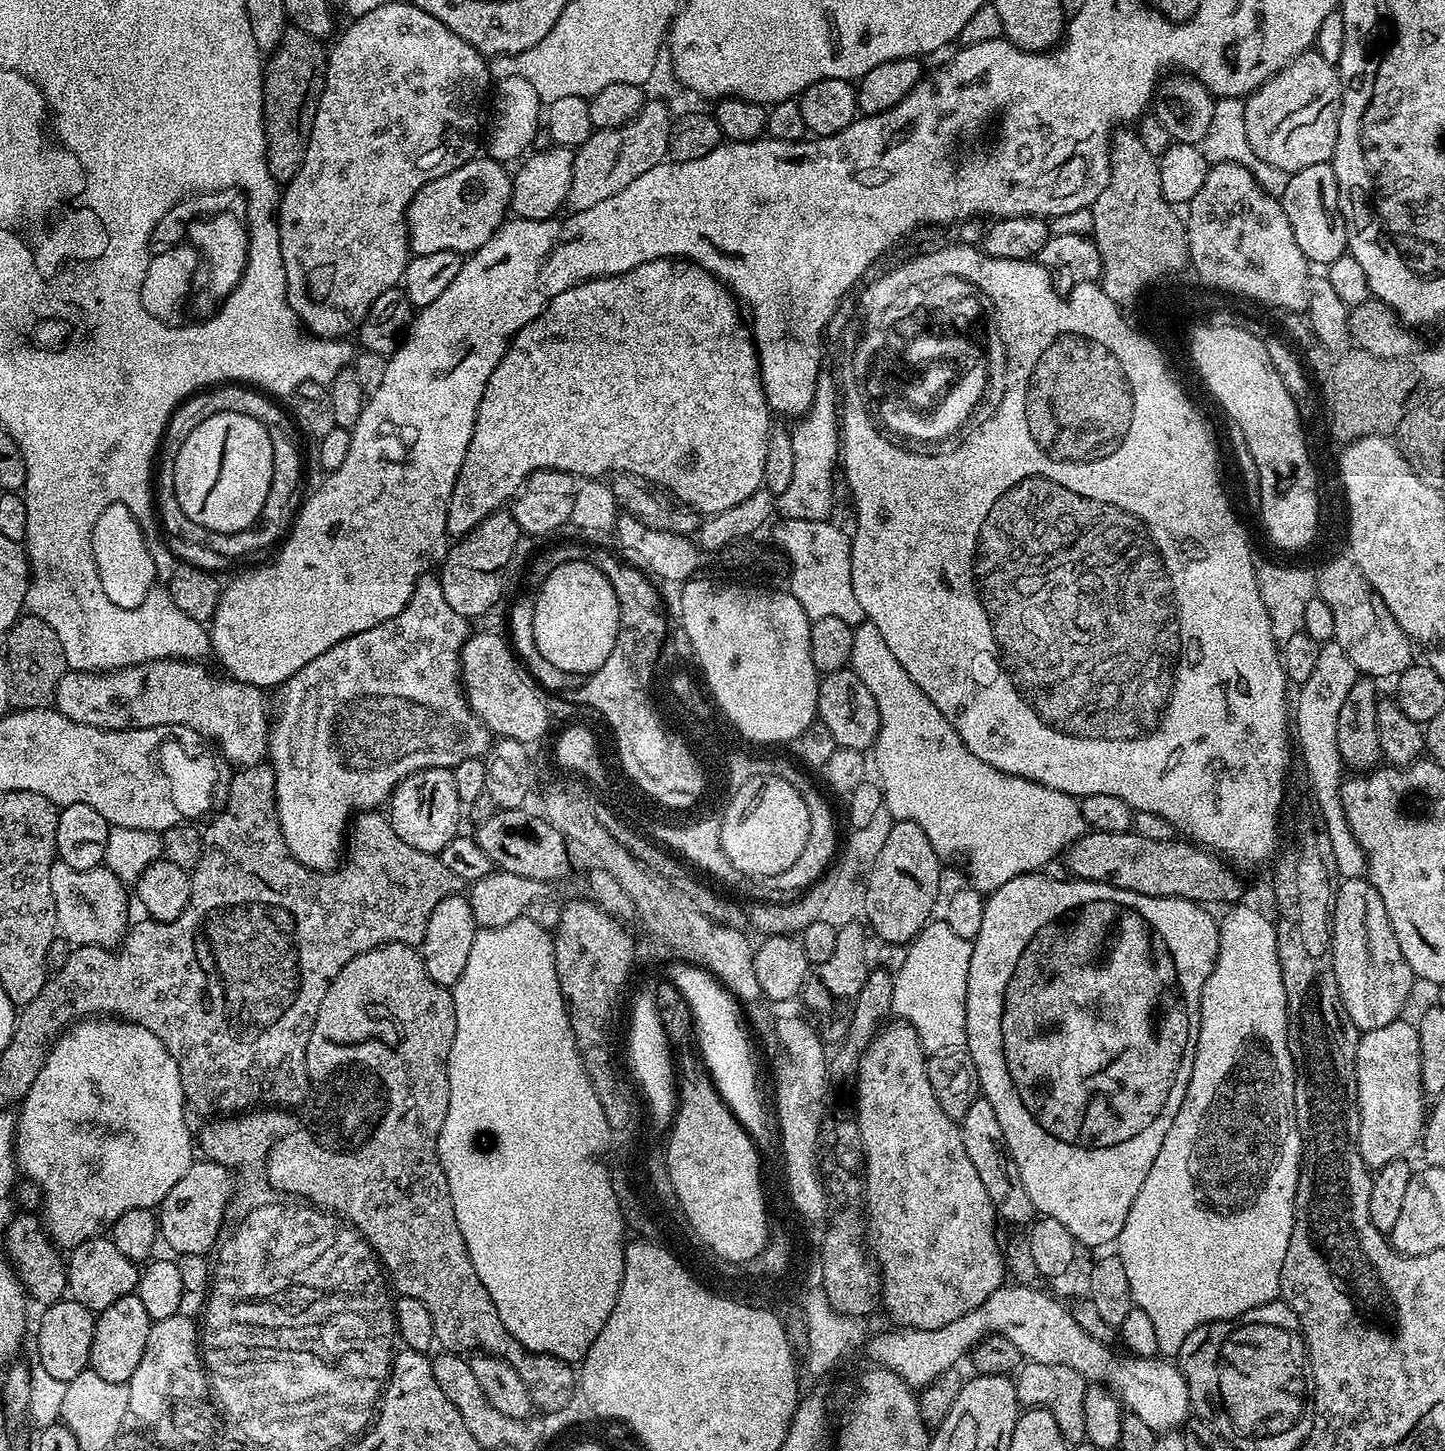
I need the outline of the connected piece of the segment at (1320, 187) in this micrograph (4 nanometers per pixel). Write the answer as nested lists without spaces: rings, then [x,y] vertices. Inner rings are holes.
[[[1331,163],[1318,166],[1306,166],[1302,170],[1291,173],[1286,182],[1286,190],[1278,198],[1284,208],[1286,218],[1290,218],[1290,230],[1294,230],[1294,239],[1298,242],[1298,250],[1316,263],[1328,265],[1334,258],[1348,252],[1348,227],[1344,225],[1344,215],[1338,206],[1338,178],[1334,174]]]

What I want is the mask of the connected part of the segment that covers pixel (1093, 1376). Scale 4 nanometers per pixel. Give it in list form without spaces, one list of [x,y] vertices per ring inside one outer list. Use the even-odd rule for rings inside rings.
[[[1009,1283],[1007,1286],[994,1290],[982,1306],[962,1314],[954,1322],[942,1326],[938,1330],[918,1330],[908,1328],[907,1330],[896,1330],[900,1332],[884,1332],[873,1338],[868,1344],[868,1356],[873,1365],[881,1368],[888,1368],[894,1374],[898,1374],[907,1382],[909,1388],[919,1390],[938,1374],[946,1370],[957,1367],[960,1359],[967,1357],[972,1349],[984,1339],[985,1336],[995,1336],[997,1334],[1010,1338],[1014,1346],[1018,1346],[1021,1357],[1028,1362],[1046,1362],[1047,1364],[1065,1364],[1070,1366],[1070,1370],[1078,1370],[1082,1374],[1085,1382],[1103,1384],[1115,1393],[1117,1400],[1128,1412],[1138,1414],[1146,1426],[1150,1426],[1157,1434],[1180,1430],[1187,1425],[1190,1419],[1190,1409],[1192,1408],[1192,1398],[1188,1393],[1188,1383],[1184,1375],[1180,1373],[1179,1367],[1171,1359],[1155,1358],[1151,1360],[1148,1356],[1119,1356],[1109,1345],[1098,1342],[1098,1338],[1090,1338],[1078,1322],[1074,1322],[1071,1311],[1067,1307],[1063,1308],[1052,1296],[1047,1296],[1044,1292],[1039,1292],[1038,1287]]]

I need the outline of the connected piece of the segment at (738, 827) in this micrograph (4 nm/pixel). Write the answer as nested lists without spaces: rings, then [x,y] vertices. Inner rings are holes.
[[[758,776],[746,782],[728,800],[721,820],[722,850],[726,850],[726,858],[748,878],[777,876],[786,866],[794,866],[809,834],[810,814],[802,794],[789,782],[774,776]]]

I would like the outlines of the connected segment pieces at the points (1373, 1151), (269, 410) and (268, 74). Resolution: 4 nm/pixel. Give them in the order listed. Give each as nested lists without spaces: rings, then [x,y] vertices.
[[[1401,1018],[1390,1022],[1390,1026],[1378,1026],[1378,1030],[1370,1030],[1369,1032],[1363,1033],[1358,1042],[1358,1054],[1356,1055],[1358,1110],[1360,1111],[1360,1133],[1358,1134],[1358,1142],[1360,1143],[1360,1153],[1369,1170],[1379,1170],[1382,1166],[1386,1166],[1390,1162],[1407,1157],[1409,1155],[1407,1152],[1410,1151],[1415,1144],[1417,1147],[1426,1123],[1426,1097],[1422,1090],[1422,1054],[1420,1053],[1420,1039],[1416,1033],[1416,1024],[1412,1022],[1407,1024],[1406,1020],[1407,1019]]]
[[[229,382],[205,388],[196,395],[189,396],[183,404],[179,404],[172,411],[172,417],[164,427],[164,437],[160,439],[158,463],[154,468],[154,507],[162,524],[172,524],[172,520],[178,520],[182,514],[181,508],[177,506],[178,494],[174,494],[174,458],[178,454],[182,442],[186,442],[186,438],[190,438],[194,426],[198,426],[198,422],[206,422],[206,418],[210,418],[214,412],[244,412],[250,418],[258,418],[258,422],[269,426],[284,424],[286,420],[284,412],[275,403],[279,404],[275,399],[269,398],[263,391],[257,390],[255,387]]]
[[[289,27],[264,64],[266,162],[280,186],[287,185],[294,174],[298,174],[302,158],[306,158],[306,146],[310,142],[310,130],[314,126],[314,114],[318,110],[328,65],[328,52],[324,47],[321,41],[301,28]]]

